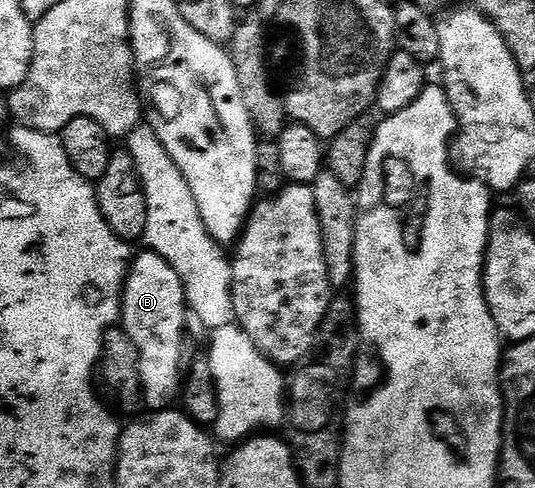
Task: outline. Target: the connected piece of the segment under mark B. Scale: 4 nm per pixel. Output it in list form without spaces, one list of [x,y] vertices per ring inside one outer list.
[[[143,249],[142,255],[135,257],[130,263],[130,271],[126,274],[126,287],[122,289],[121,329],[125,330],[128,340],[136,344],[136,352],[140,356],[140,384],[142,385],[142,401],[147,411],[169,410],[179,401],[184,385],[184,362],[182,366],[182,333],[186,330],[188,307],[186,293],[182,287],[180,276],[176,276],[176,268],[164,260],[156,252]]]

